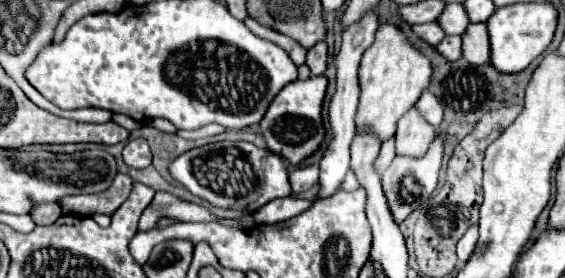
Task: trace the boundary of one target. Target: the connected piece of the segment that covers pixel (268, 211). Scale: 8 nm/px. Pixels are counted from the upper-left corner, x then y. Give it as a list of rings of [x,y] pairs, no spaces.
[[[287,196],[287,198],[273,200],[273,202],[265,204],[263,208],[259,208],[253,214],[253,218],[255,218],[255,224],[273,224],[273,222],[279,222],[279,220],[293,218],[299,212],[305,212],[311,204],[313,204],[313,200],[303,200],[303,198]]]

